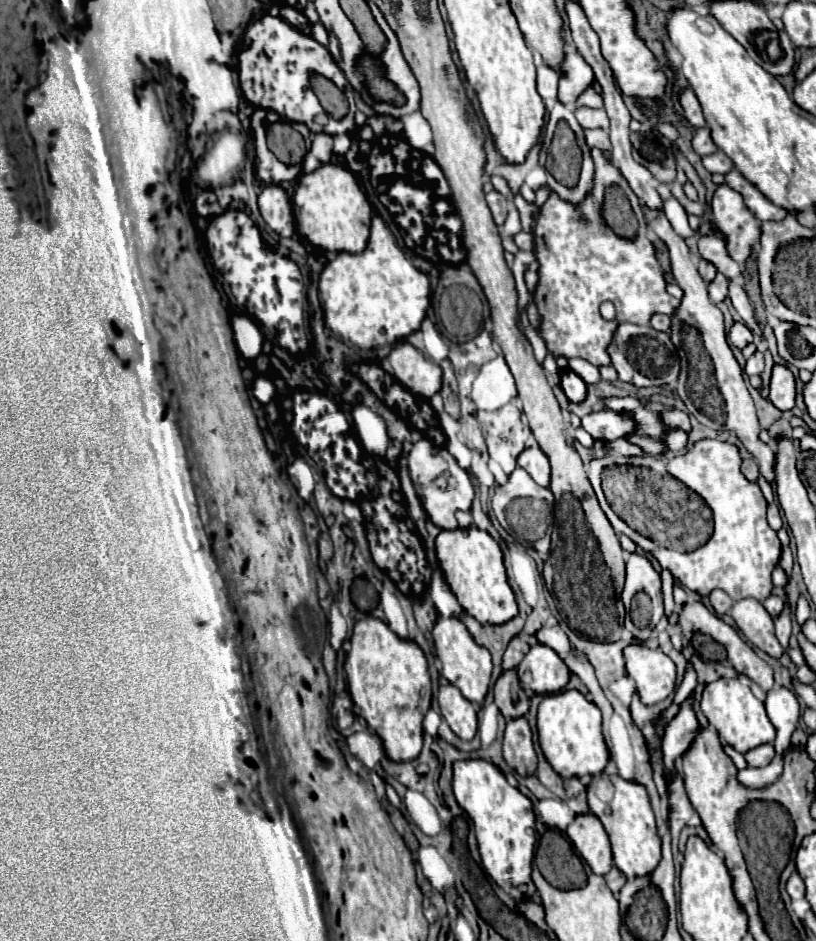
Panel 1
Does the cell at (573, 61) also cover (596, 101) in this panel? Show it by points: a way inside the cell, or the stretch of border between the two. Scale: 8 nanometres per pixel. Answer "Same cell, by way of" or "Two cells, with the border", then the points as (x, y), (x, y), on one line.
Two cells, with the border (574, 107), (575, 102), (578, 100), (578, 97), (580, 97), (582, 93), (585, 93), (589, 87), (593, 87)

